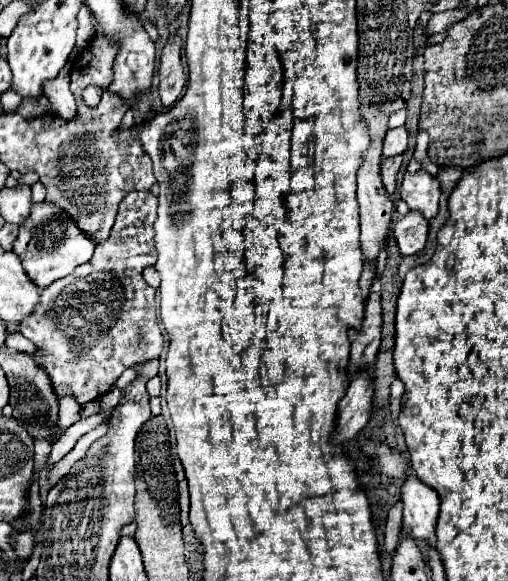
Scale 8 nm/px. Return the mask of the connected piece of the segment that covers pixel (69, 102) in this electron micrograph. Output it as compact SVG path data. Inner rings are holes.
M68 62L56 78L46 80L46 84L42 84L42 92L44 92L44 96L50 100L52 110L54 110L60 118L64 118L64 120L70 120L70 118L76 116L74 94L70 92L72 66L74 66L74 64Z

